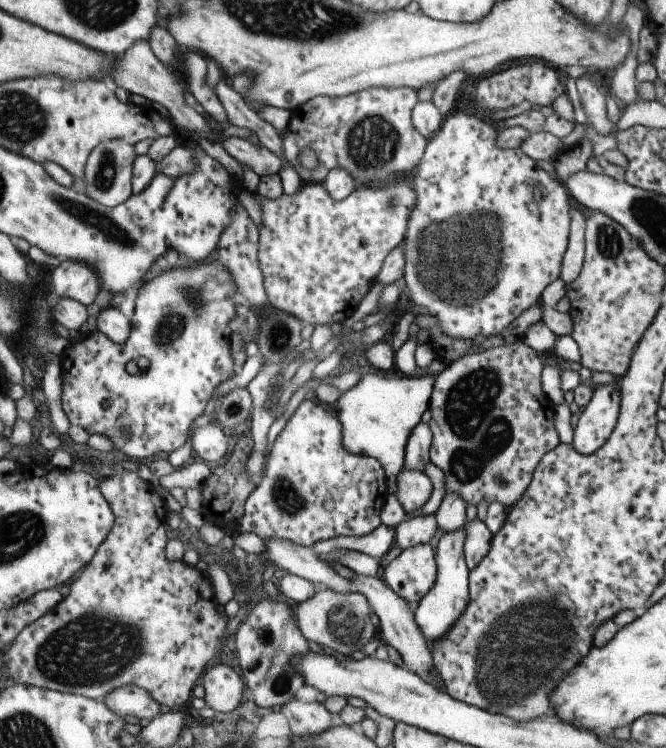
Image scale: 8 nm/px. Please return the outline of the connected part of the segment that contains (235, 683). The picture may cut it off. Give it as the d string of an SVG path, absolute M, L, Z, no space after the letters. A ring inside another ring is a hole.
M217 661L210 665L209 670L204 670L199 678L199 683L203 686L203 691L205 691L205 696L203 696L205 706L213 709L215 712L231 712L241 702L244 683L237 675L237 672L233 672L231 666Z

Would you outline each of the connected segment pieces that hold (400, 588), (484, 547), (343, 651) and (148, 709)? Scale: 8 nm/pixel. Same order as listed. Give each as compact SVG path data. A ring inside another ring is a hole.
M426 543L407 548L391 560L383 570L381 582L415 611L435 580L434 551Z
M474 519L465 522L462 527L464 540L462 552L468 569L473 569L487 554L492 535L481 520Z
M315 589L314 596L304 602L293 604L294 616L296 617L296 624L298 625L299 633L309 642L318 644L323 650L331 652L336 656L343 658L352 658L360 655L360 652L372 639L375 634L375 626L371 624L369 619L368 603L361 594L356 593L333 593L328 589Z
M131 684L111 690L102 702L112 714L121 718L131 715L150 721L163 711L145 690Z

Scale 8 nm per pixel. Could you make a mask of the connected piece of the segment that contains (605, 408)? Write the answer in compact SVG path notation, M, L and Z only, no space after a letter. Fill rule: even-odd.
M616 384L593 386L592 396L572 431L571 446L582 456L593 455L607 441L620 410Z

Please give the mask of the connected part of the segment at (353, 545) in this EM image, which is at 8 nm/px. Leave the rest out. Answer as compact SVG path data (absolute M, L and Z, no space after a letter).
M382 523L375 530L367 535L359 537L337 536L333 539L320 541L311 548L319 558L328 558L331 553L336 551L353 550L373 559L380 559L393 546L394 528L384 526Z

